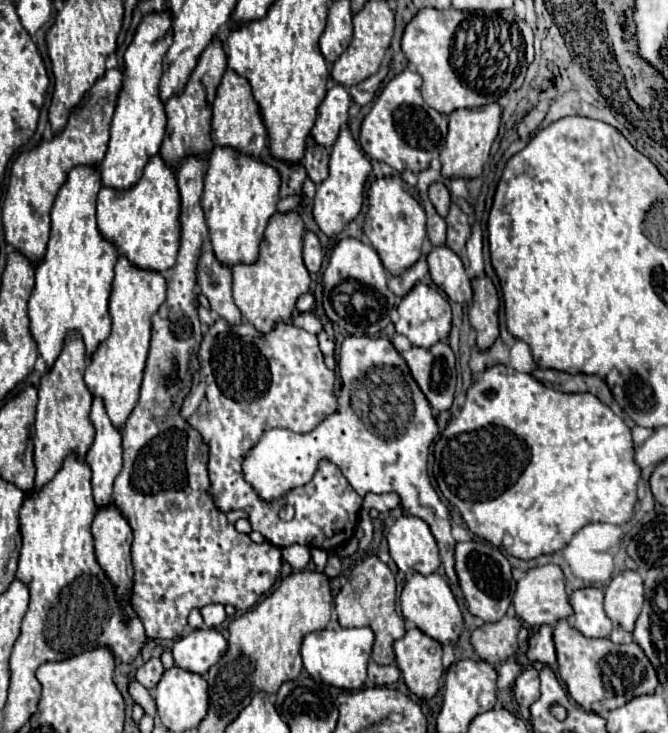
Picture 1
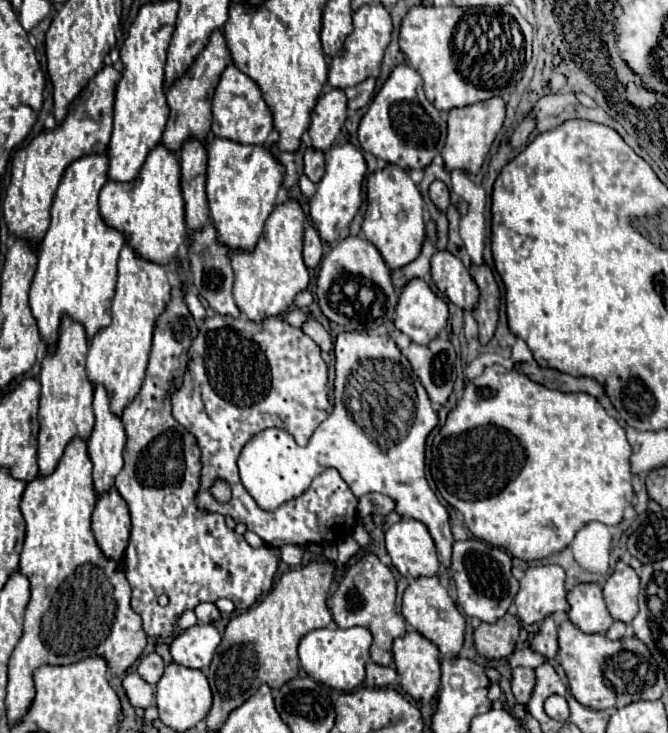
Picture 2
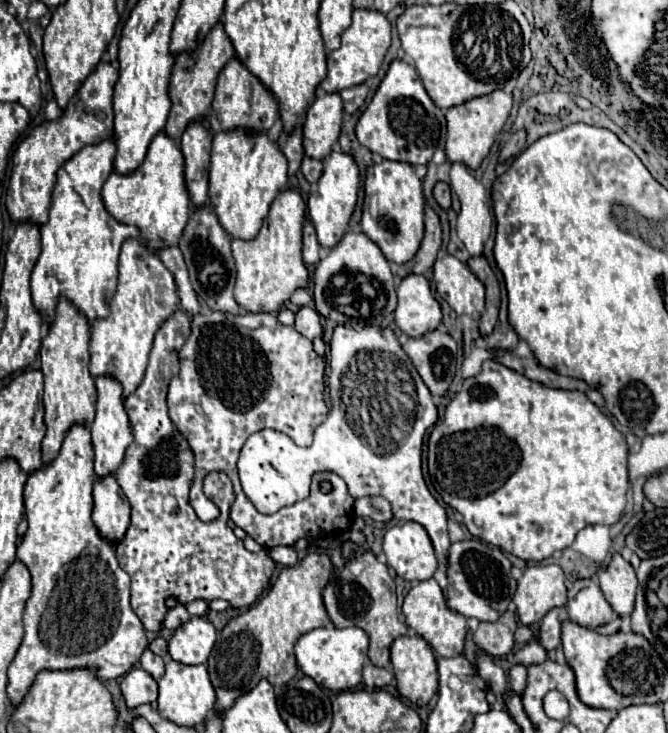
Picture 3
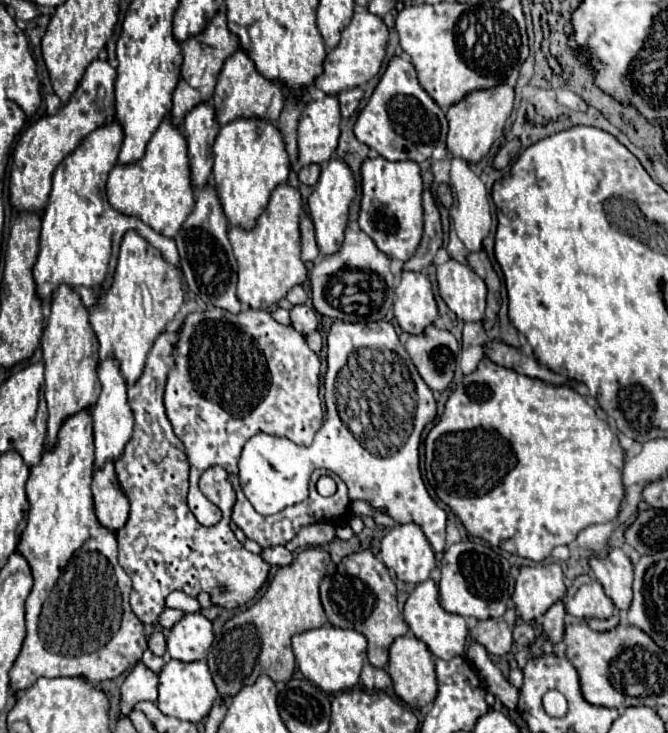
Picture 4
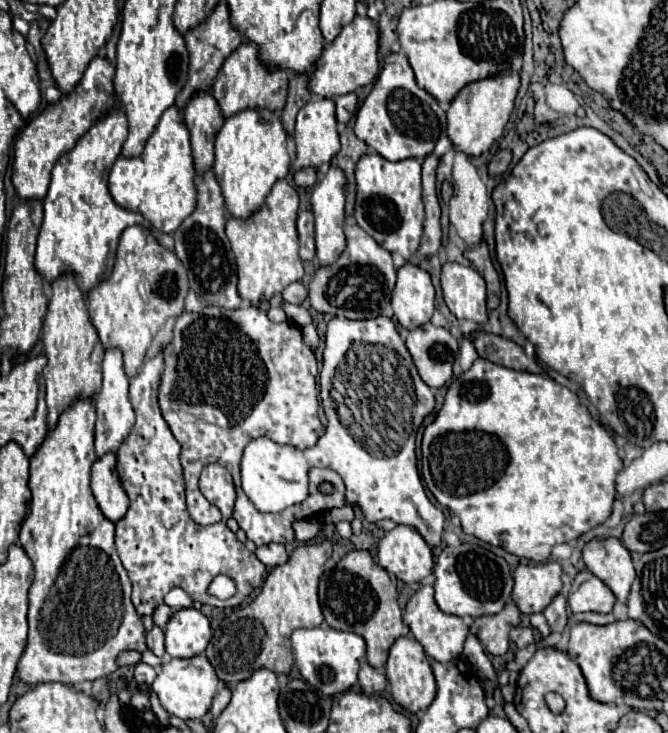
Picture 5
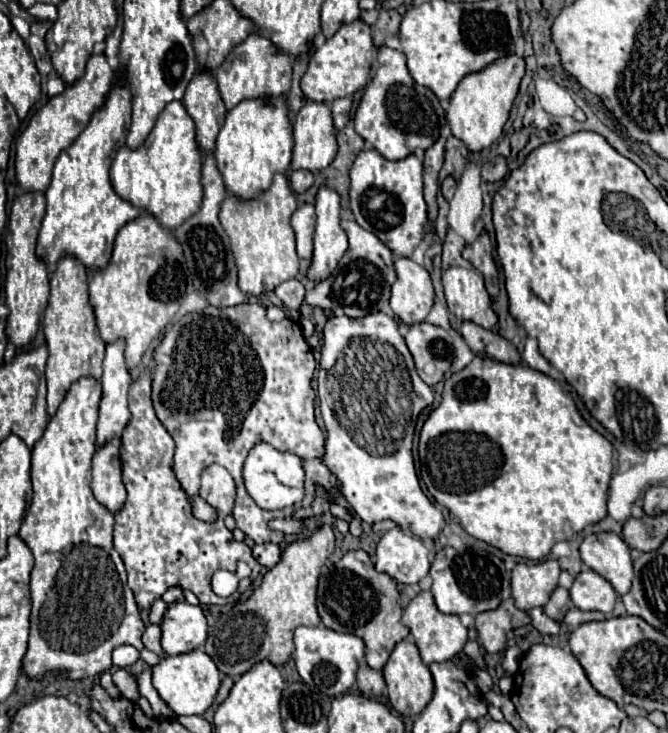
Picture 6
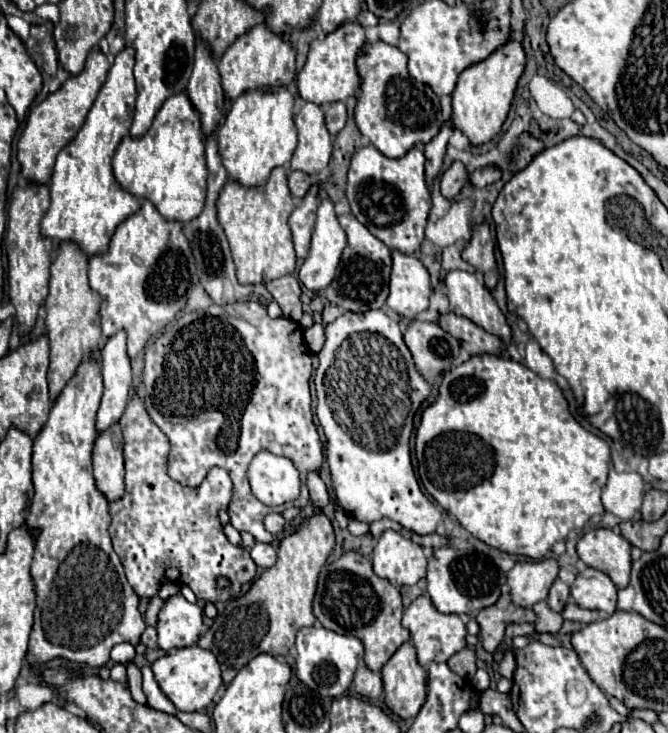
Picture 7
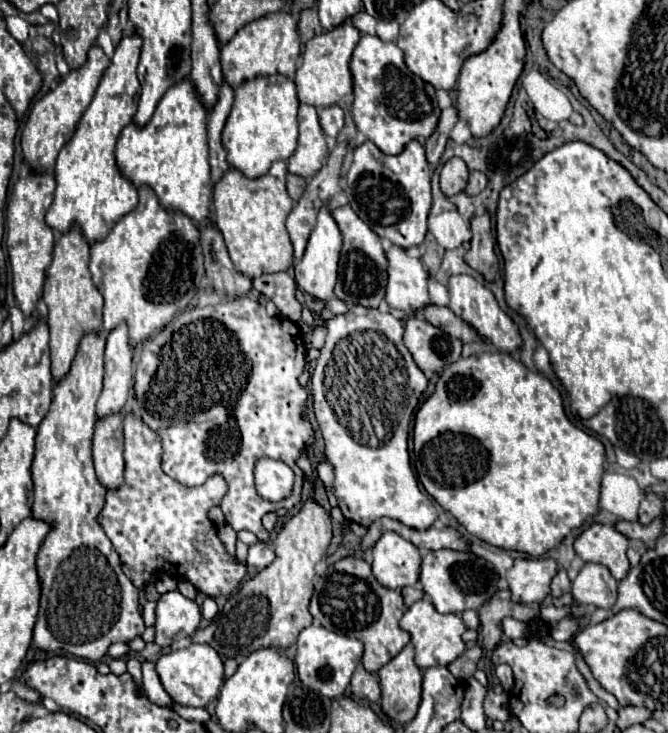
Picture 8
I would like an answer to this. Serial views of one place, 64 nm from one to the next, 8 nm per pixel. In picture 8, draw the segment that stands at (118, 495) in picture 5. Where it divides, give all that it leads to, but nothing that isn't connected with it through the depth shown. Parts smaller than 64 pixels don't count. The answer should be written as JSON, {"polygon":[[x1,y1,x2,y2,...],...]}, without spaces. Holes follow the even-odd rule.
{"polygon":[[108,414,96,420,94,428,94,468,100,482,106,488,116,488,124,474,124,434,122,434,122,414]]}

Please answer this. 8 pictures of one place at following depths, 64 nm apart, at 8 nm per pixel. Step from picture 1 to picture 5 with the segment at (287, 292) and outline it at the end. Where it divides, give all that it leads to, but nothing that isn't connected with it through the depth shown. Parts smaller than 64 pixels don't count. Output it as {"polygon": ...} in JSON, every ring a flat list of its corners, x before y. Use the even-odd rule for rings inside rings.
{"polygon":[[278,180,272,186,272,192,266,196,264,206,246,218,228,216,226,218,226,236,230,238,232,252,238,264,238,294,244,300,260,302,278,294,290,282,296,282,304,276,302,260,298,256,298,232,296,232,296,214,298,214,298,194,296,188,286,180]]}

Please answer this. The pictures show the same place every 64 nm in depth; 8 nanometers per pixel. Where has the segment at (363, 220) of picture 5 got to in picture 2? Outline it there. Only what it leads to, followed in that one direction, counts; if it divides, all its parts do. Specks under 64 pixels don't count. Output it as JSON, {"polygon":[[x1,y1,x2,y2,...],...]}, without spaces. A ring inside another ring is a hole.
{"polygon":[[386,164,382,170,372,172,366,180,366,200,368,210,362,222,366,240,380,250,390,270,412,262,420,254,424,242,424,200,408,170,396,164]]}

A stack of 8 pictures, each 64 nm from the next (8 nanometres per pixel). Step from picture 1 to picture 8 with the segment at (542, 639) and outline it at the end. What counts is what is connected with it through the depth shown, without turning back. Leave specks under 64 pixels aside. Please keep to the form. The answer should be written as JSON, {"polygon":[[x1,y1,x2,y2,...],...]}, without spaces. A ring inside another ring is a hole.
{"polygon":[[562,568,552,580,552,598,566,598,570,592,570,578,568,572]]}

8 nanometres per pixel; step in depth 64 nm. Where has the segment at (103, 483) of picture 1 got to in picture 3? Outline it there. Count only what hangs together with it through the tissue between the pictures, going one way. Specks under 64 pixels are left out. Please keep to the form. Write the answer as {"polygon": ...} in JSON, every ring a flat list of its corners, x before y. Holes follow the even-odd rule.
{"polygon":[[98,376,96,378,98,388,98,400,96,400,96,418,90,424,92,432,92,444,94,444,94,472,96,476,106,476,110,472,116,472,116,466,120,466,124,452,128,444,132,442,132,424,128,418,128,412,124,408,124,390,122,384,112,376]]}

